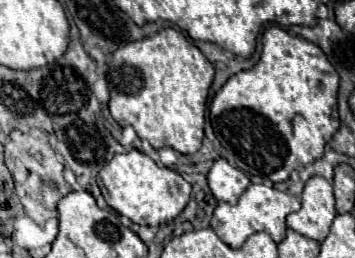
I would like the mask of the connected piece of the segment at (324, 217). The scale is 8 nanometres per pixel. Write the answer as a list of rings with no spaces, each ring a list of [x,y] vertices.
[[[310,177],[302,191],[300,211],[290,213],[286,217],[286,223],[296,233],[308,239],[324,241],[334,217],[336,209],[334,209],[332,183],[326,181],[324,177]]]

